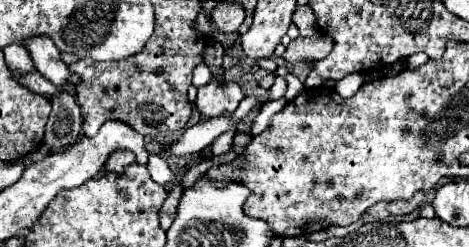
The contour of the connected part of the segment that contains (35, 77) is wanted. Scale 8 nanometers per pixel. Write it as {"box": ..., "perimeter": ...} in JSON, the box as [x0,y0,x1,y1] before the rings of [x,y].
{"box":[18,72,56,96],"perimeter":[[[38,72],[36,74],[30,74],[30,76],[24,76],[22,80],[18,80],[22,86],[26,86],[28,90],[36,92],[36,94],[42,94],[42,96],[52,96],[56,94],[56,86],[52,86],[52,82],[48,82],[46,78],[42,78]]]}

